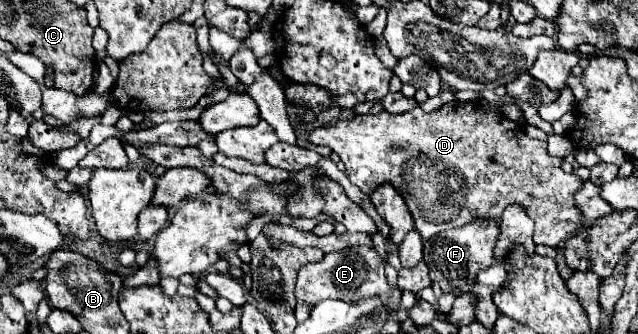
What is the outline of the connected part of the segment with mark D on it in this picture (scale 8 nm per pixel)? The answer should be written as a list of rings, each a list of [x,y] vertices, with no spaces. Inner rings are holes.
[[[453,100],[431,114],[423,112],[419,106],[405,114],[361,114],[351,120],[337,120],[335,124],[325,124],[311,130],[309,142],[313,142],[315,146],[329,146],[345,164],[349,180],[365,194],[371,194],[373,188],[381,186],[381,182],[385,180],[391,182],[405,198],[415,220],[415,228],[421,232],[423,240],[433,238],[433,234],[441,230],[463,226],[465,222],[469,222],[469,218],[475,216],[497,218],[509,204],[521,204],[527,216],[535,222],[535,244],[557,248],[561,246],[561,242],[565,242],[565,238],[571,238],[577,230],[581,230],[583,218],[581,212],[573,206],[573,194],[581,186],[581,178],[577,178],[575,174],[565,174],[561,170],[561,160],[549,156],[545,140],[527,136],[505,114],[483,108],[479,102]],[[451,192],[461,192],[459,204],[453,204],[449,200]]]

